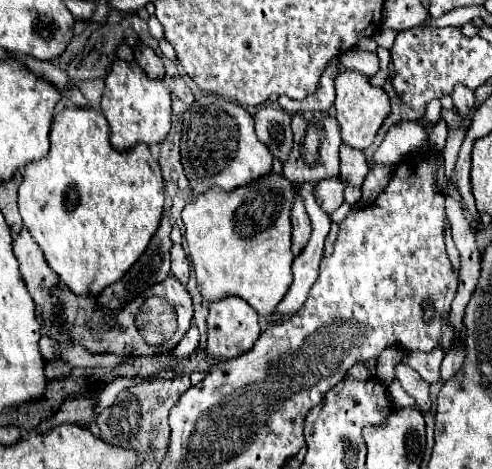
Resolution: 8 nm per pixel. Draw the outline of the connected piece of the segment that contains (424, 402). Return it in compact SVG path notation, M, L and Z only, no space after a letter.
M398 362L394 366L394 372L396 372L396 380L400 380L402 388L416 398L416 404L420 410L430 410L432 402L430 402L430 394L428 394L428 382L424 382L420 378L420 374L416 370L412 370L408 364L404 362Z

